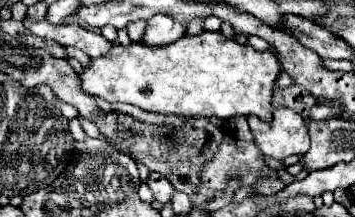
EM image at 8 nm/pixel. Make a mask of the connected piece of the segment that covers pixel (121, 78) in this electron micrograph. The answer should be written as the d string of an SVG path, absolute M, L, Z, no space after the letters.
M23 20L23 24L43 40L55 40L61 46L79 48L93 58L91 66L83 68L81 74L83 90L93 96L101 96L107 102L125 102L157 114L201 116L207 108L207 92L217 92L217 98L213 98L213 114L217 114L217 118L227 120L241 114L253 114L263 122L273 120L273 88L281 66L277 56L269 50L257 52L251 46L239 46L239 42L225 38L219 32L183 36L177 42L161 48L149 48L141 42L133 42L125 48L121 44L113 46L113 42L105 40L101 34L81 28L77 22L53 26L45 20Z

